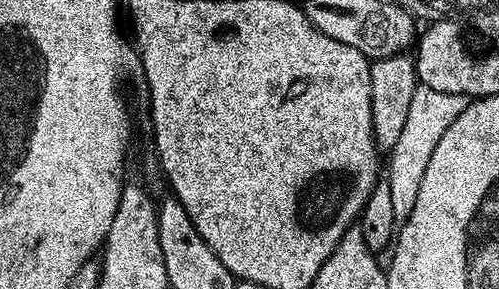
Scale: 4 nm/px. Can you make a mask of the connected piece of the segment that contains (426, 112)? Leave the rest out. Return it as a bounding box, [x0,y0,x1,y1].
[386,85,470,223]

